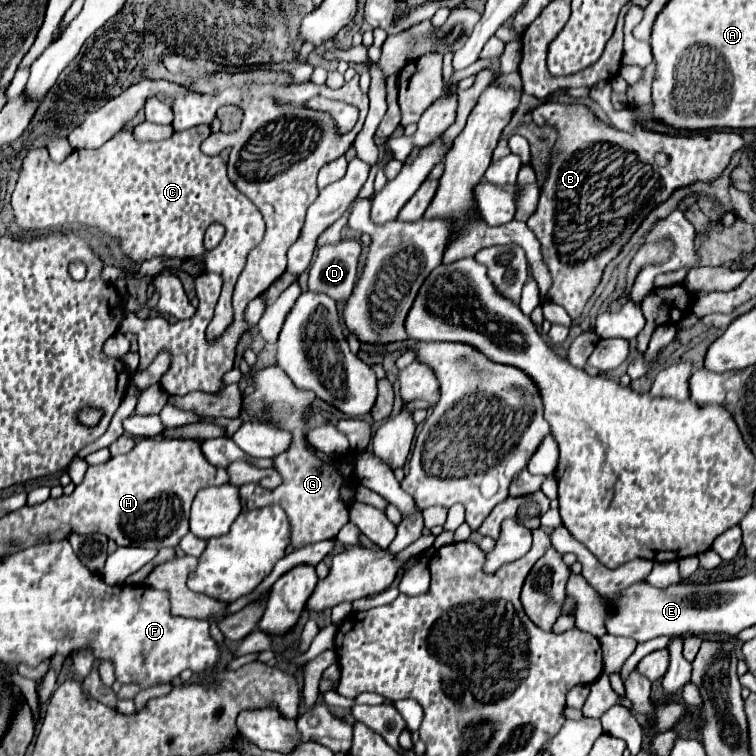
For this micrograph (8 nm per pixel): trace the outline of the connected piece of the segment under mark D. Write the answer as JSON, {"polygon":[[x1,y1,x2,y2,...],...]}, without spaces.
{"polygon":[[340,240,338,244,318,248,308,274,308,290,328,294,336,302,348,300,356,284,358,256,358,240]]}

